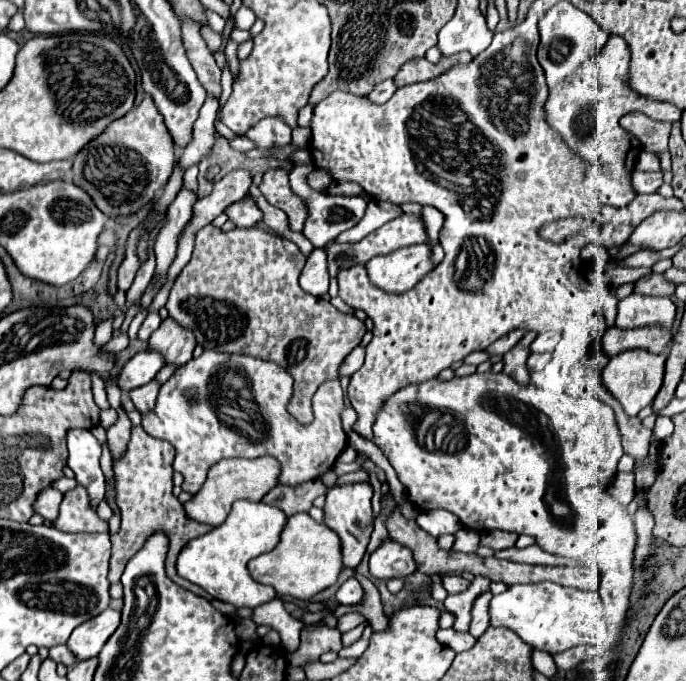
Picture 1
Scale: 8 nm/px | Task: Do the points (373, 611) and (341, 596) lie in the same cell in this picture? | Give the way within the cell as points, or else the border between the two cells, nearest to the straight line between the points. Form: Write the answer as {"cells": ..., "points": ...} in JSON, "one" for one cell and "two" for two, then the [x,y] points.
{"cells":"two","points":[[340,605],[353,607],[359,606],[359,604],[363,602],[365,598],[365,590],[363,586],[360,584],[360,582],[356,580],[355,577]]}

